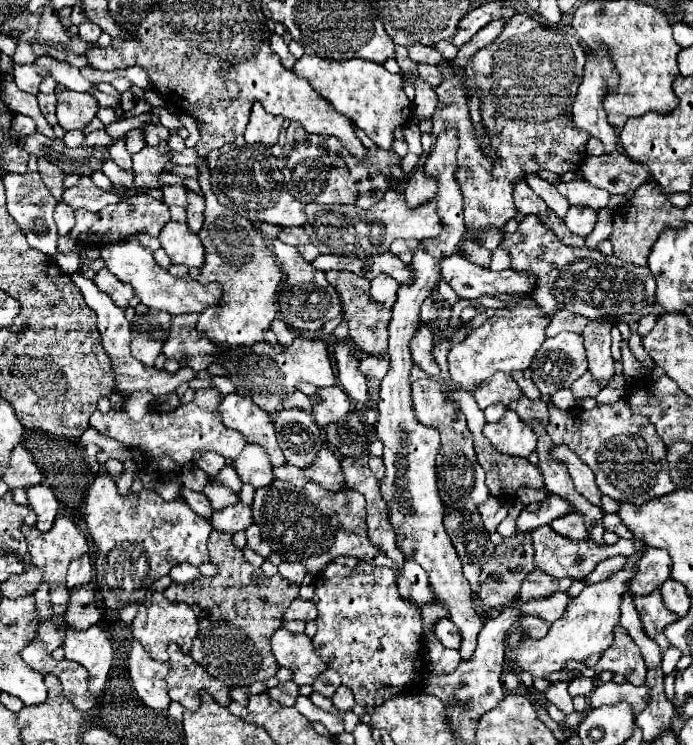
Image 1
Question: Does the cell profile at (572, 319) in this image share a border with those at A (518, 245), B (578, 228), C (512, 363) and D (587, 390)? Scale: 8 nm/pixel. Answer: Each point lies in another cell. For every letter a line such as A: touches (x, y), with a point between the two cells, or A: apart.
A: touches (572, 312)
B: apart
C: touches (548, 325)
D: apart

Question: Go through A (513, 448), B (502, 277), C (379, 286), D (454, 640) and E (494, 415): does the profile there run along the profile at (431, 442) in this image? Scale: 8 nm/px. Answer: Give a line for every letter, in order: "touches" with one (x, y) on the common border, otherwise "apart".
A: apart
B: touches (443, 260)
C: touches (396, 298)
D: touches (458, 630)
E: apart

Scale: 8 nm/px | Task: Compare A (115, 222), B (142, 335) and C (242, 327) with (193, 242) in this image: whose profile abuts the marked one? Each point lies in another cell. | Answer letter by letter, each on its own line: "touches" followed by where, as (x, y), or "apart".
A: touches (163, 226)
B: apart
C: touches (203, 249)

